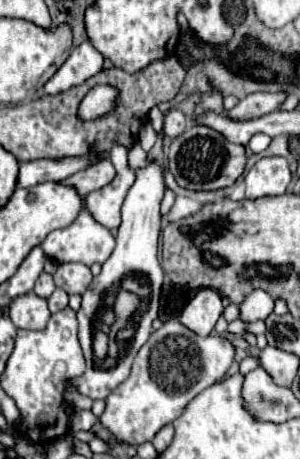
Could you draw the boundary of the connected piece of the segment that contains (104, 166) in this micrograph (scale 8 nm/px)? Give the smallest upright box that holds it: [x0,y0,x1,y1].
[60,159,116,197]

